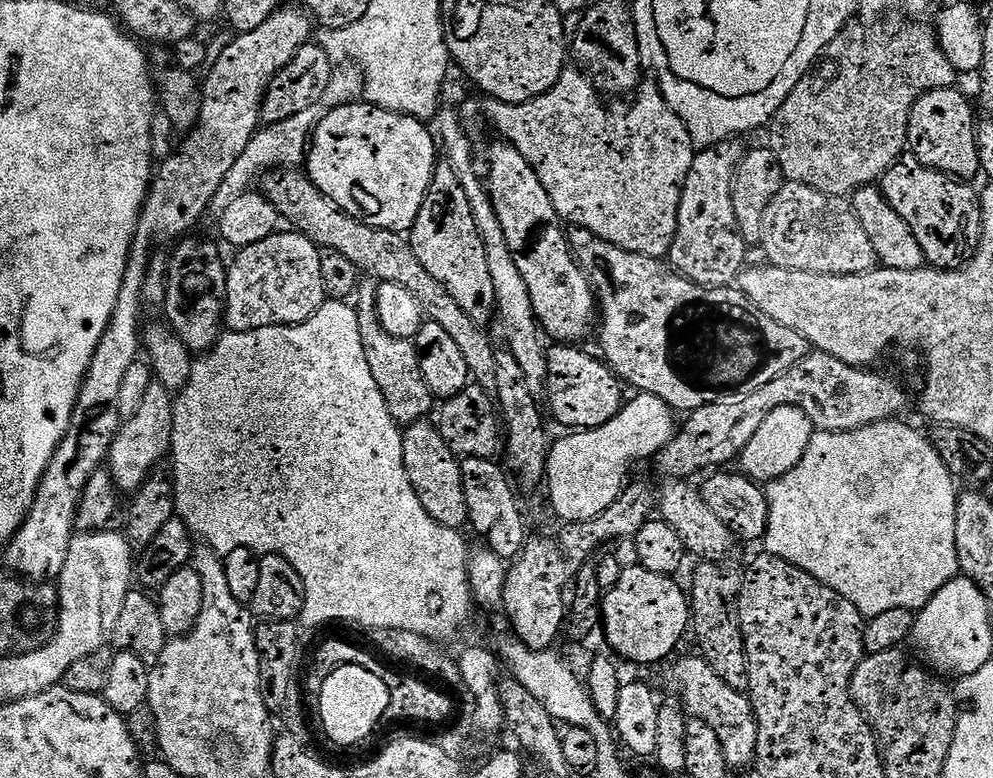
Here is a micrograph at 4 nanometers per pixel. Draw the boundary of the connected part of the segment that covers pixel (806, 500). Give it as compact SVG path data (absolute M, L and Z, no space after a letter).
M900 418L880 420L877 424L849 432L813 431L810 446L806 448L802 462L794 470L786 473L781 480L771 481L766 488L768 532L762 541L763 551L767 555L777 556L806 570L806 574L818 578L818 582L822 582L826 586L830 586L830 590L842 594L842 598L846 598L846 602L854 602L856 609L865 618L873 618L885 614L886 611L899 608L922 609L948 582L956 579L960 572L958 550L955 548L957 481L954 479L952 471L942 462L931 439L927 435L923 436L918 429L903 424L902 421L903 419Z

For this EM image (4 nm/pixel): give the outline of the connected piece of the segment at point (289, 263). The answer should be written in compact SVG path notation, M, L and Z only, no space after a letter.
M277 230L272 235L239 249L236 261L227 265L227 284L223 296L223 323L234 332L249 332L266 326L290 326L309 320L326 299L322 286L321 249L295 230Z

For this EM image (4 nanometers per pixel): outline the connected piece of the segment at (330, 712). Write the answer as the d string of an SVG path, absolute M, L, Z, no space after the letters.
M362 666L333 668L320 684L320 724L336 744L356 746L356 724L377 724L388 715L390 690Z

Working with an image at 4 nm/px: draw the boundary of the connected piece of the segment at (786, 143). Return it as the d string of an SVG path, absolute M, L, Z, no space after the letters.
M853 22L846 25L829 42L812 71L801 78L798 86L794 86L794 90L788 95L786 102L782 102L782 106L777 110L775 116L772 117L770 127L767 129L767 132L769 131L769 141L767 140L767 143L771 147L772 153L778 158L780 168L784 171L785 181L793 184L805 184L827 196L848 198L851 197L852 193L859 190L859 188L875 185L877 181L888 173L890 166L894 166L897 160L905 155L908 148L908 123L910 122L910 114L914 110L918 98L922 98L928 92L933 92L934 90L953 87L957 83L958 73L954 66L950 64L950 59L947 58L946 54L940 48L937 40L937 29L931 23L928 23L929 25L920 24L924 22L904 23L908 24L892 25L885 23L883 26L869 26L864 22Z

